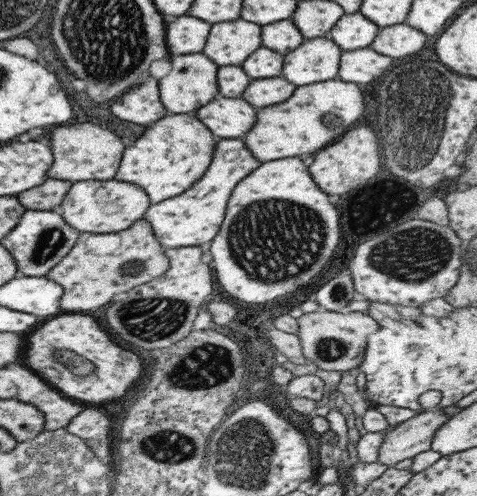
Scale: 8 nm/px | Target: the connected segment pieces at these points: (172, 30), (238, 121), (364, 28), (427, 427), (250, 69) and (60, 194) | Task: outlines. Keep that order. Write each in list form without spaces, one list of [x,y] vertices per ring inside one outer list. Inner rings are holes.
[[[189,16],[175,17],[175,20],[165,23],[165,42],[169,55],[193,54],[202,52],[210,31],[210,24]]]
[[[219,94],[193,114],[219,138],[241,138],[255,122],[255,110],[245,100]]]
[[[345,14],[325,33],[342,51],[369,47],[379,27],[361,14]]]
[[[429,409],[405,420],[391,432],[383,435],[383,443],[379,445],[377,461],[393,466],[405,458],[430,450],[430,442],[437,428],[449,419],[441,409]]]
[[[260,46],[245,58],[240,67],[250,80],[271,78],[281,74],[283,57],[284,55],[274,50]]]
[[[47,178],[39,188],[25,190],[17,196],[17,200],[26,210],[49,210],[52,211],[64,200],[72,183]]]

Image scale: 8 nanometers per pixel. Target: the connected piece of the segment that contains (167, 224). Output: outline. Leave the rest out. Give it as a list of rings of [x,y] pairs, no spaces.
[[[219,140],[213,150],[211,164],[201,176],[201,180],[197,180],[197,184],[185,190],[185,194],[181,193],[175,198],[149,206],[143,213],[143,218],[164,248],[178,249],[209,242],[219,230],[225,212],[225,202],[233,186],[255,168],[257,168],[257,160],[249,154],[243,140]]]

